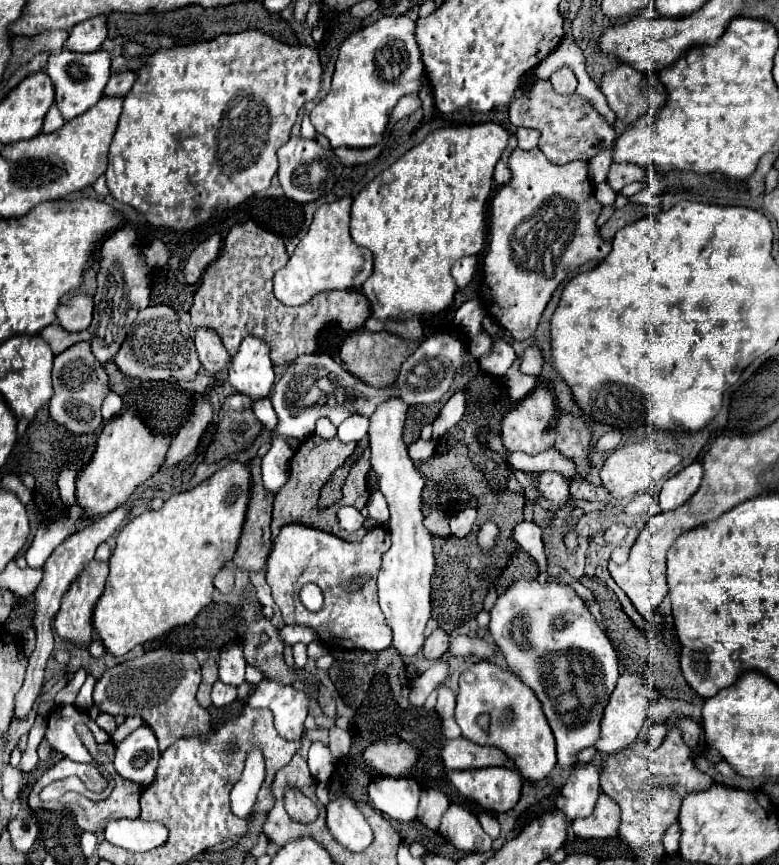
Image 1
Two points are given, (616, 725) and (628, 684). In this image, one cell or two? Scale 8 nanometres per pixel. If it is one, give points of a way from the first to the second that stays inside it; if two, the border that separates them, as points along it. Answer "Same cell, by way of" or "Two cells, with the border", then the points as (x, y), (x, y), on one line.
Same cell, by way of (619, 723)

